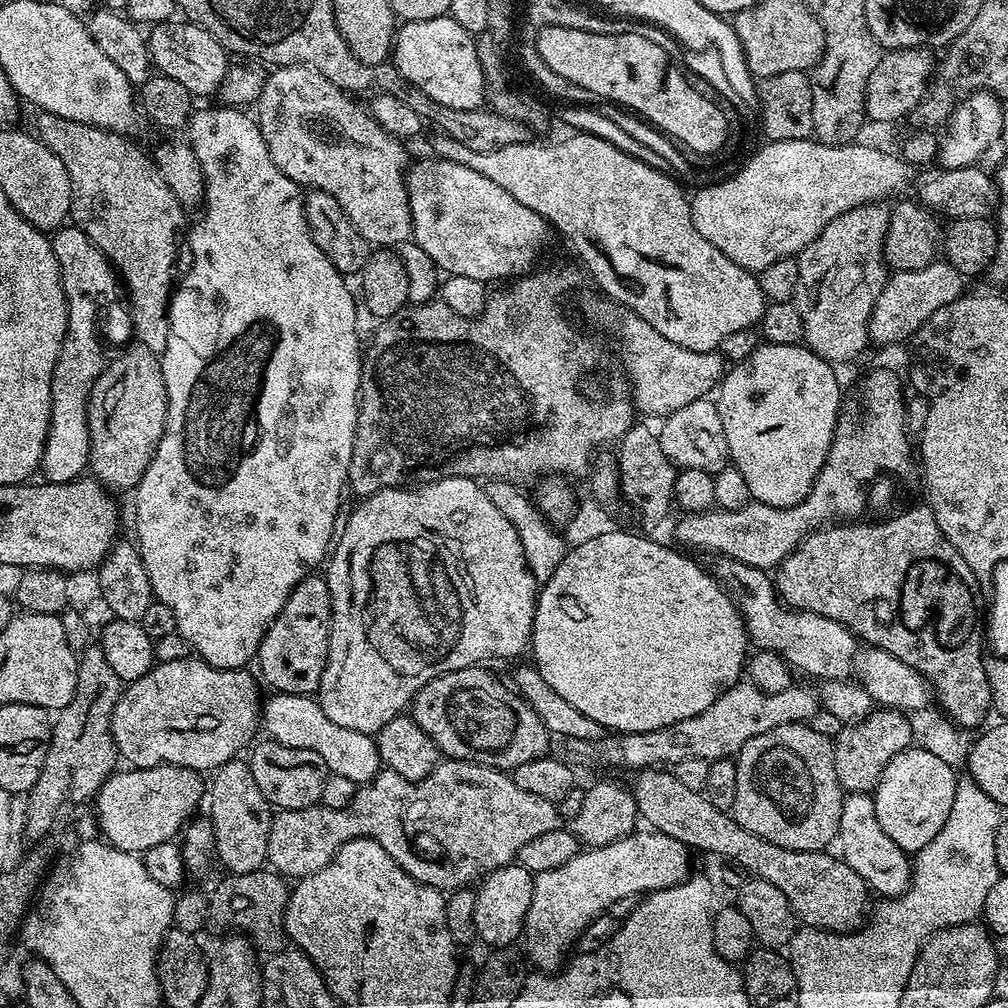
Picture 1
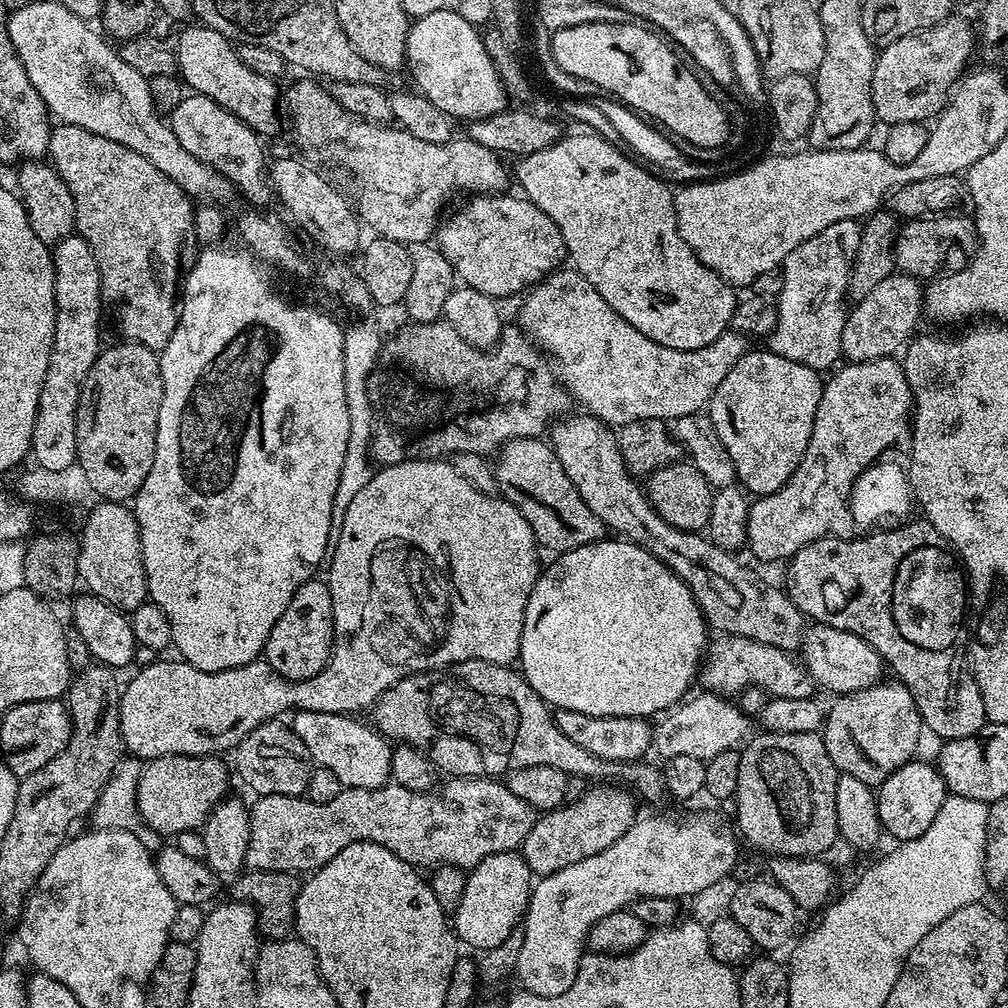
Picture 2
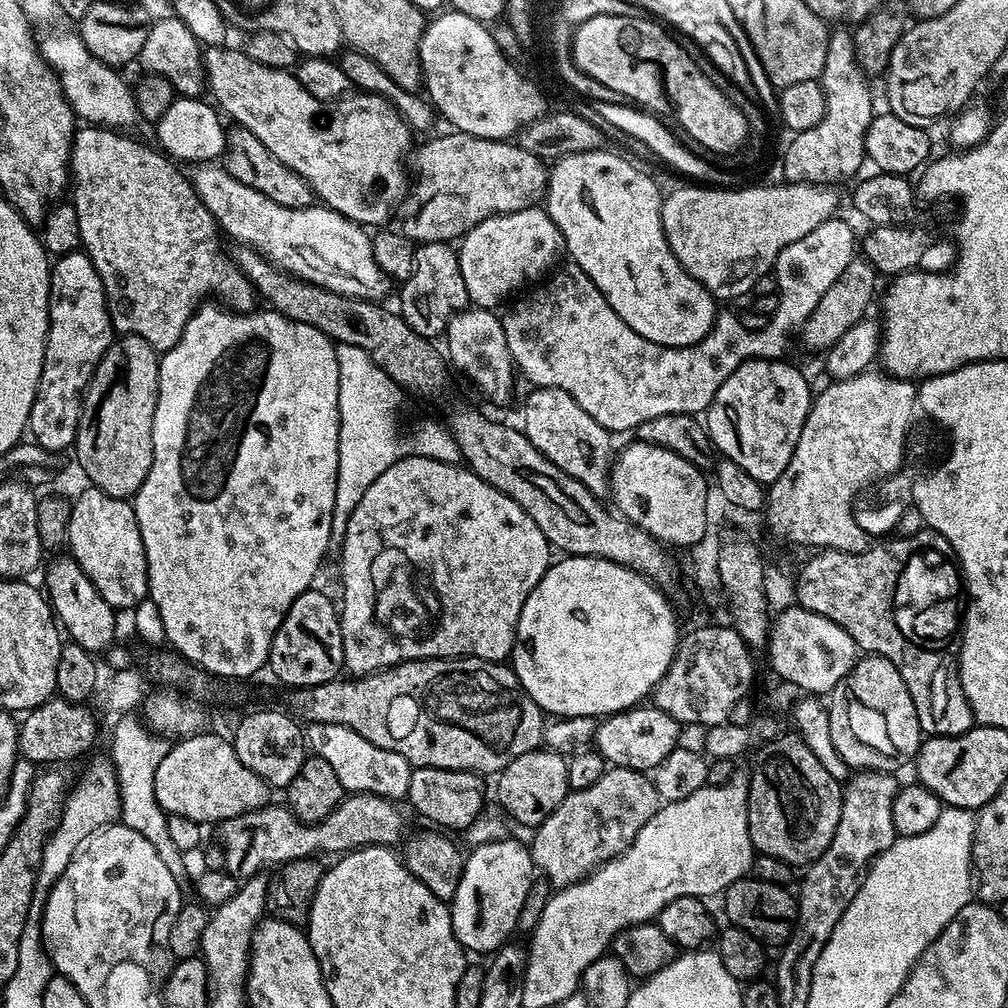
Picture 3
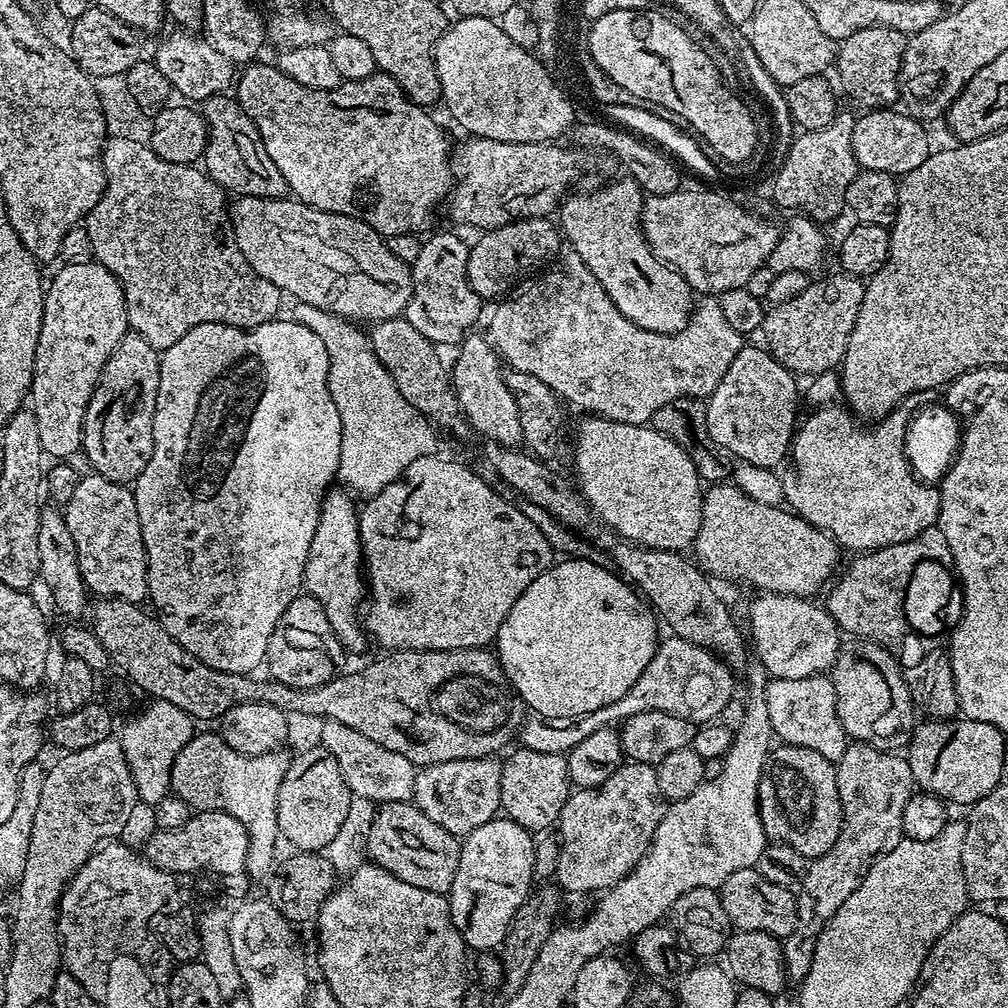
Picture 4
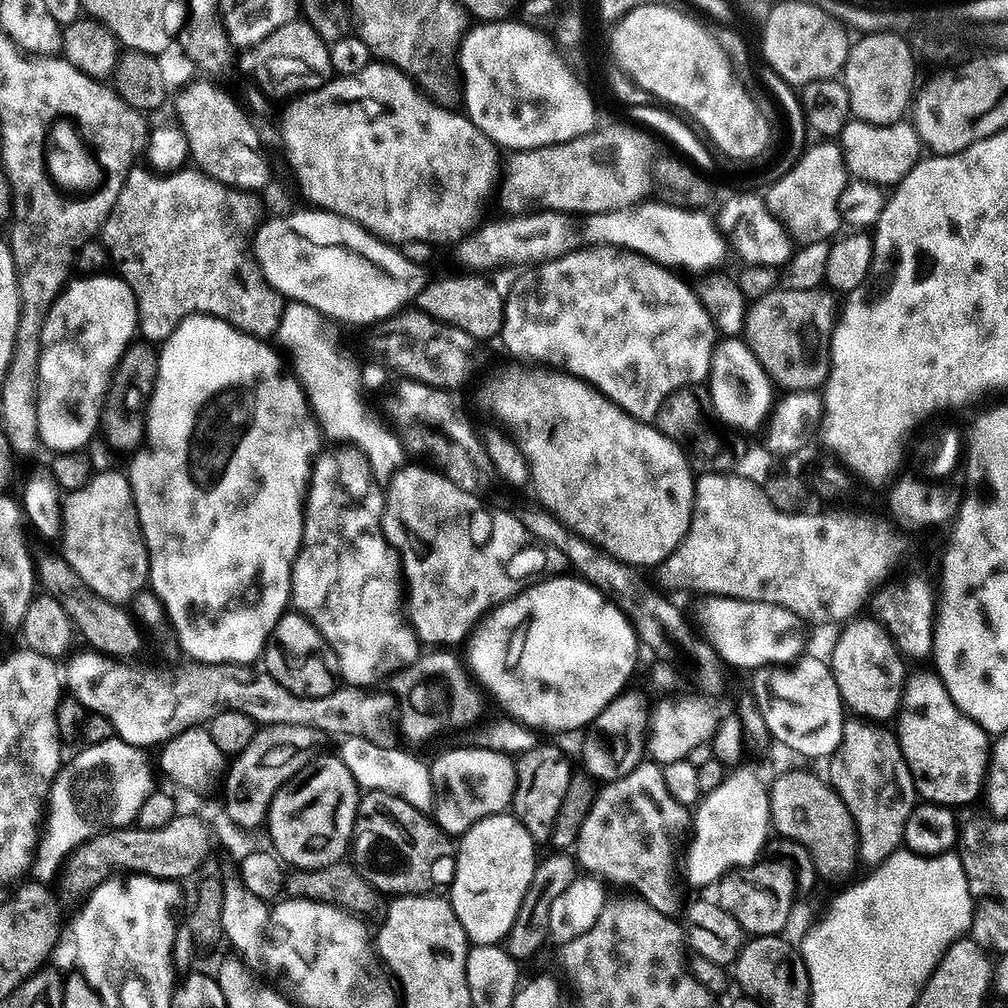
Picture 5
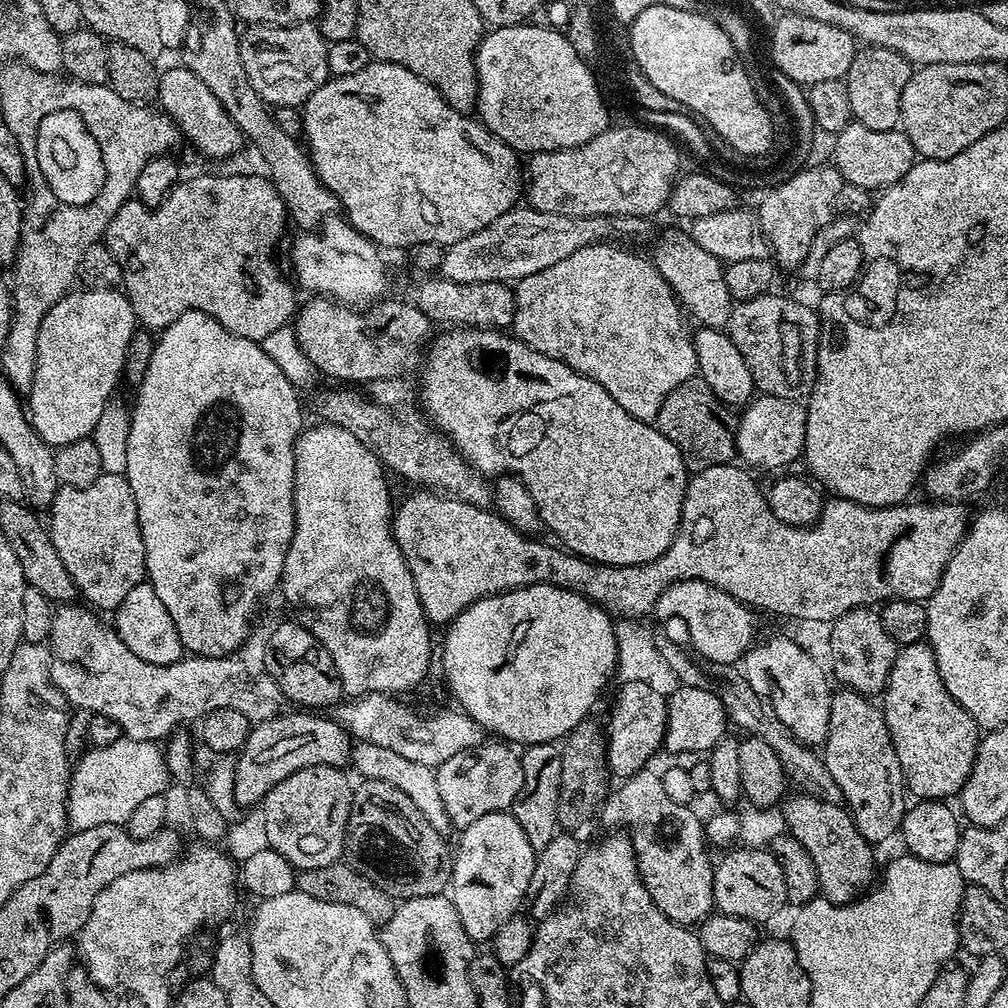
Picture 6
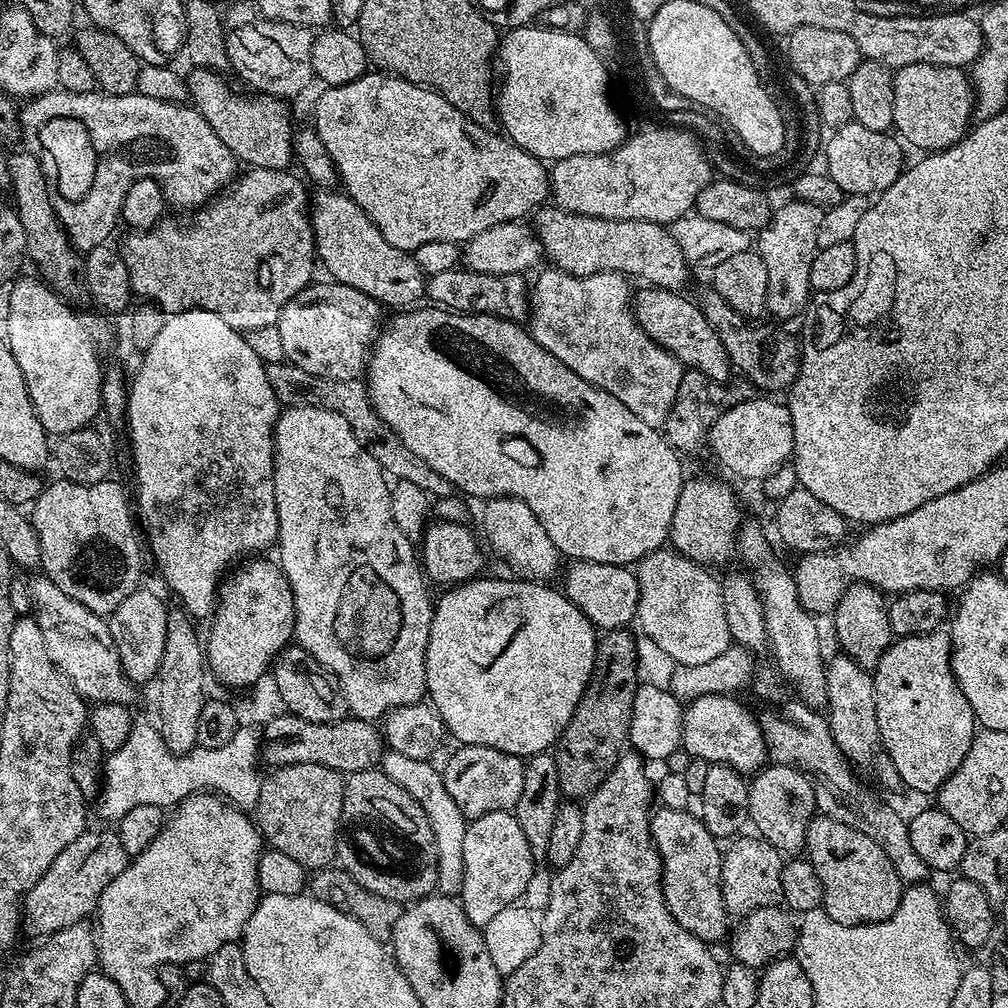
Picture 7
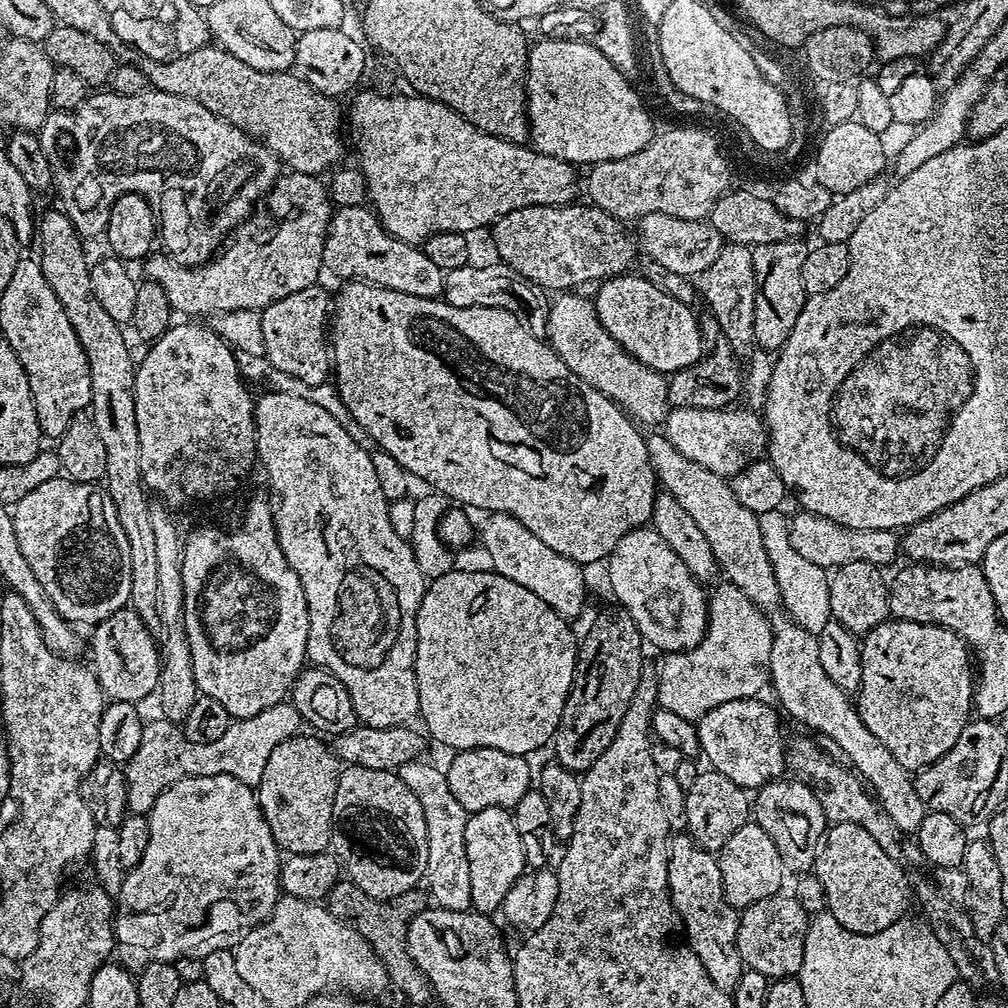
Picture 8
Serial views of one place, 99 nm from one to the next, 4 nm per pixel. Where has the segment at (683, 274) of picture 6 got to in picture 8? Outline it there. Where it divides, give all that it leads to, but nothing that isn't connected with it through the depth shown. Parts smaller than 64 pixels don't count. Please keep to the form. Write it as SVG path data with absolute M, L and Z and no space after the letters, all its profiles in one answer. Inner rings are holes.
M573 202L571 204L555 204L554 206L522 206L522 210L510 210L510 214L500 217L495 224L491 225L490 233L492 232L492 244L496 247L496 252L503 263L511 266L518 274L522 274L522 278L526 278L532 284L537 284L538 287L547 290L552 294L563 294L569 290L579 289L579 284L588 284L591 280L595 282L603 282L613 276L623 276L629 271L628 268L632 263L635 265L636 260L636 248L638 249L637 241L627 232L625 225L619 220L609 214L606 210L596 207L591 202Z

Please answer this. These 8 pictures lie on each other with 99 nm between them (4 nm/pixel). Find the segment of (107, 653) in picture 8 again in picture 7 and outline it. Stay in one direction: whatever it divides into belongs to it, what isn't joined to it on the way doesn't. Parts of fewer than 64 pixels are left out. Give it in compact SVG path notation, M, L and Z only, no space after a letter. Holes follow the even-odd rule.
M144 586L131 592L109 613L108 629L112 641L119 650L120 663L124 673L133 683L152 679L159 673L162 653L166 646L166 622L169 609L154 592L144 589Z

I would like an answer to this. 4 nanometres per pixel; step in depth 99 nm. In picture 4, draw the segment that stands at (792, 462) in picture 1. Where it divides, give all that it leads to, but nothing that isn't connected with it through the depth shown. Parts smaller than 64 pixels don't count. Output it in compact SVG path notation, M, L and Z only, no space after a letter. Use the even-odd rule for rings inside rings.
M763 347L741 348L739 354L730 362L722 382L707 397L708 433L714 443L732 453L737 461L753 464L759 468L775 469L776 464L785 463L789 455L792 438L798 427L796 420L796 400L798 404L797 377L779 364Z

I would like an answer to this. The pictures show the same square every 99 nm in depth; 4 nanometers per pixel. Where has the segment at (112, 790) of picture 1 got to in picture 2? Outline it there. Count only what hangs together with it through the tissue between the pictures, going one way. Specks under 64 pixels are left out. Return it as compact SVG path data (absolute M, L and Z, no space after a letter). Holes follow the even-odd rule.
M219 755L215 756L163 756L157 760L149 760L143 765L143 772L140 781L137 783L137 808L140 811L140 819L147 827L163 834L165 837L174 838L179 832L187 832L189 830L203 829L204 823L207 822L209 814L217 808L218 805L229 795L228 792L228 772L230 776L230 768L223 764Z

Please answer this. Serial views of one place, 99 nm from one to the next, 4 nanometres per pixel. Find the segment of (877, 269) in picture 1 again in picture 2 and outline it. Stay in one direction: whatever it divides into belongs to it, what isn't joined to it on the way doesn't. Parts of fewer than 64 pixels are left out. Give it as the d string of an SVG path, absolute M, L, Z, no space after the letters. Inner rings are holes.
M857 221L834 222L834 226L826 226L826 230L802 242L802 246L798 246L786 257L782 265L784 285L778 297L776 327L767 333L767 351L778 354L782 358L790 358L790 362L810 366L818 373L823 373L824 368L832 370L837 367L842 356L842 332L849 314L846 304L844 308L844 296L846 300L850 292L849 277L852 274L856 251L860 246L861 231L861 225Z

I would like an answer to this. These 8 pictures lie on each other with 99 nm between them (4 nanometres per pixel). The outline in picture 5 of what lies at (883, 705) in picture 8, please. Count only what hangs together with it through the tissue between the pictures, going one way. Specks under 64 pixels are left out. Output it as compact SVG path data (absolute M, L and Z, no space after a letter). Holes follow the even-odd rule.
M932 670L911 673L904 682L902 704L912 712L899 713L894 732L914 778L917 797L930 804L957 806L970 803L979 792L981 795L988 775L989 733L953 702L939 675Z

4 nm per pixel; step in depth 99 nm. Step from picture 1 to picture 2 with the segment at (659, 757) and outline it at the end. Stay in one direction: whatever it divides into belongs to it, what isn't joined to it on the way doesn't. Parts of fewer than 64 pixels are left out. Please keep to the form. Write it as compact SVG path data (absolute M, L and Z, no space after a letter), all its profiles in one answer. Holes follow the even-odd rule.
M715 693L699 695L685 699L661 719L665 720L660 725L658 723L655 725L652 733L655 755L660 755L665 761L679 757L705 761L714 758L714 754L739 749L749 739L750 718L739 709L736 702Z

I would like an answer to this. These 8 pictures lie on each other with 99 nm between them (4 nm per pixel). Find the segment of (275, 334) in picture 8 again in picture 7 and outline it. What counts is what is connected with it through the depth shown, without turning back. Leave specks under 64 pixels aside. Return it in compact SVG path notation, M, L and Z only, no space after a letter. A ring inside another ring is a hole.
M333 280L313 281L299 291L294 298L284 304L277 320L277 328L283 342L285 359L308 374L331 380L357 379L367 367L371 348L382 327L384 317L383 305L370 298L360 290Z

